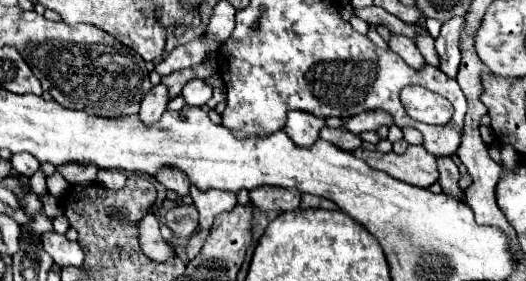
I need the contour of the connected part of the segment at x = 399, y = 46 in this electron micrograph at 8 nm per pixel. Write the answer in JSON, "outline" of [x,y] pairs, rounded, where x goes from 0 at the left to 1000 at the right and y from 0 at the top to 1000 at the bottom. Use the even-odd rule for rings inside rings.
{"outline":[[[745,121],[741,142],[738,142],[738,164],[741,164],[745,185],[753,185],[753,192],[757,192],[776,235],[783,235],[783,242],[802,242],[802,235],[810,228],[806,206],[798,199],[791,157],[787,157],[779,135],[772,135],[772,128],[753,128],[753,121]]]}

